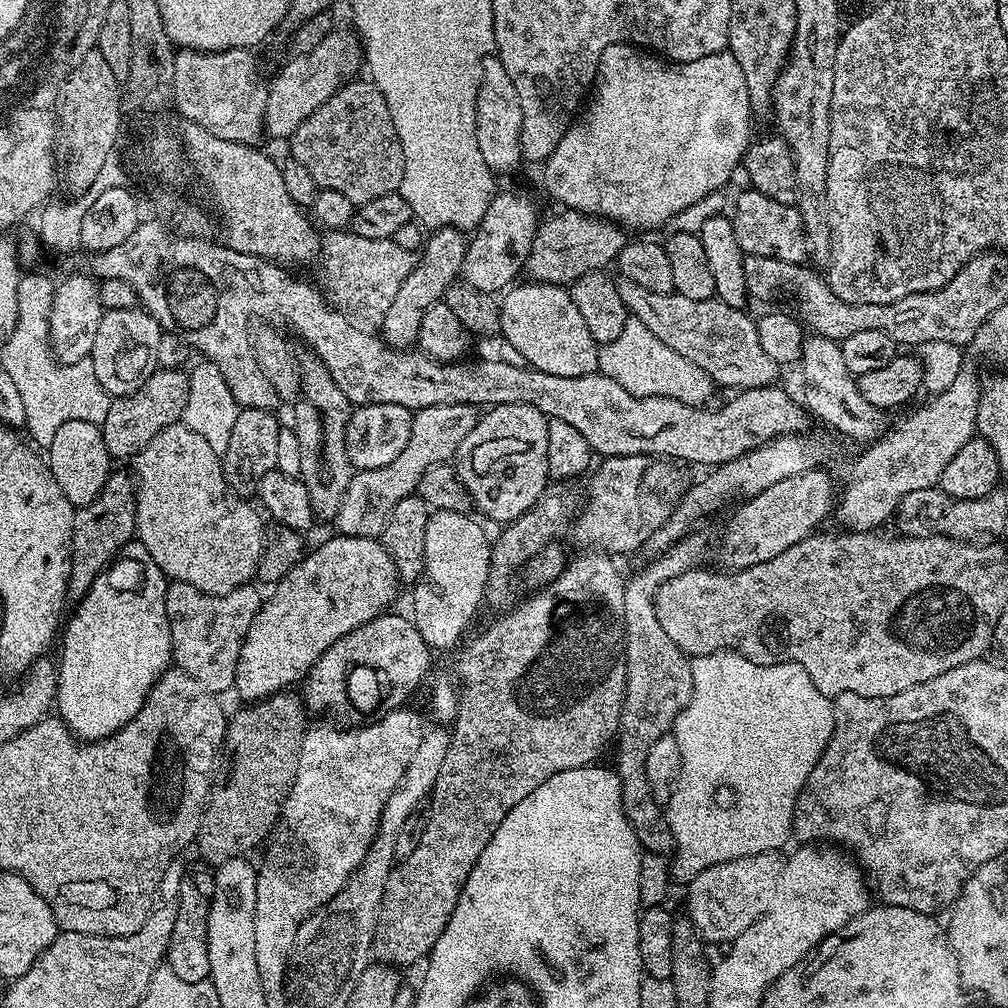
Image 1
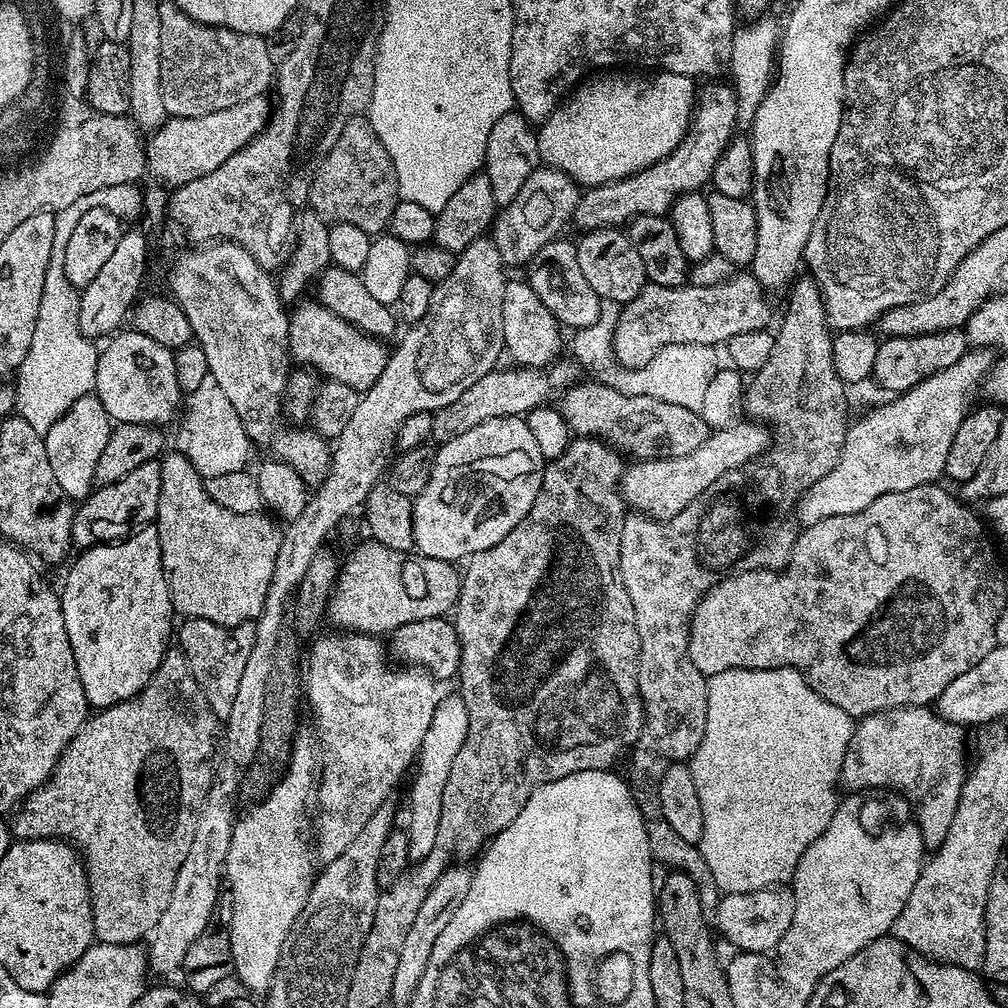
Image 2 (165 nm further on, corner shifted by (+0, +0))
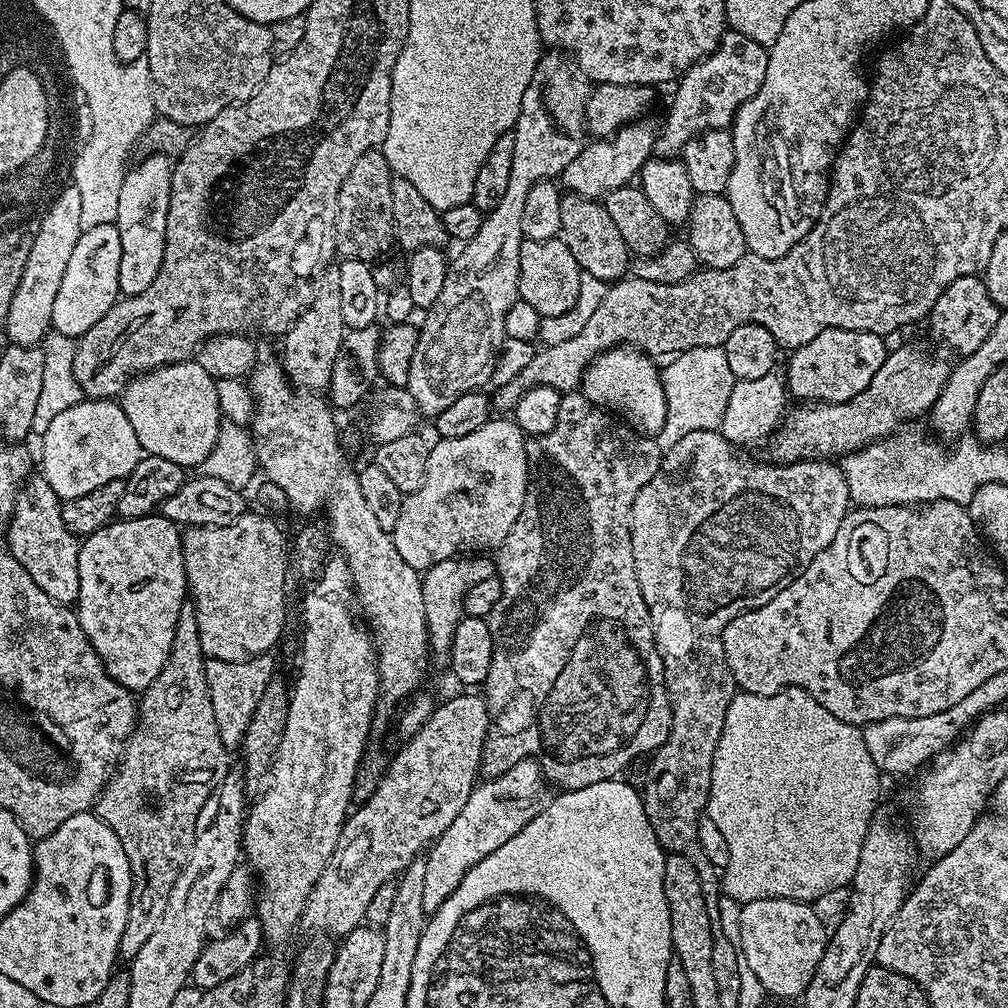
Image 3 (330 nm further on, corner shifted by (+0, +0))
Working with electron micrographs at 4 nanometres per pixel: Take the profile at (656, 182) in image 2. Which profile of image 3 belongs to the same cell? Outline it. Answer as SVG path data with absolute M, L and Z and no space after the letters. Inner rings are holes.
M731 30L725 31L720 45L684 73L675 85L676 93L672 96L668 117L664 120L664 126L658 130L655 155L660 158L679 157L686 144L698 134L719 128L727 129L736 119L736 111L750 98L754 98L754 94L758 94L758 90L762 86L762 78L766 78L768 53L769 49L765 45L754 42L752 38L746 38L746 34L738 34Z

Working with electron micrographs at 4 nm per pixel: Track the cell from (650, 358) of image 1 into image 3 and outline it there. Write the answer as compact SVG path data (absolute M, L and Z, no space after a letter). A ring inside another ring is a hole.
M719 347L686 350L686 354L663 365L660 382L665 392L666 416L664 428L658 433L658 443L665 450L691 431L719 429L726 414L726 402L730 402L730 390L737 379L730 374L724 349Z

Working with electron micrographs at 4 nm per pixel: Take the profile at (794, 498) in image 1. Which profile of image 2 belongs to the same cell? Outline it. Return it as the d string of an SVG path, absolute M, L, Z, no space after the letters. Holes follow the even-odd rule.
M989 349L969 350L954 366L918 382L909 392L899 393L898 398L889 399L889 404L862 417L857 424L855 421L844 437L844 449L834 470L814 482L800 497L801 525L822 522L822 518L838 514L858 514L858 510L866 510L882 494L939 481L944 476L946 454L950 454L954 434L958 434L958 426L962 426L970 411L972 395L977 395L993 367L994 356Z

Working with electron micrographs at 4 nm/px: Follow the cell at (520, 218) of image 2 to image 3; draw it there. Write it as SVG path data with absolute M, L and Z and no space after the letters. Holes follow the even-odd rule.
M632 126L615 132L610 138L598 138L585 143L578 158L574 158L574 162L570 162L570 166L566 166L560 173L559 183L569 193L585 200L600 200L607 192L631 185L639 177L646 161L653 159L656 147L657 133L640 127Z

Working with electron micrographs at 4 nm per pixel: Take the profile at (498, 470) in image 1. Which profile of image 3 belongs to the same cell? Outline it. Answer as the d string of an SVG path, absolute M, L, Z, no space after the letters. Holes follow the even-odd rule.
M489 418L466 438L435 443L428 450L426 478L417 492L405 495L402 514L390 534L398 554L418 570L453 556L499 549L522 514L529 482L526 437L515 419Z

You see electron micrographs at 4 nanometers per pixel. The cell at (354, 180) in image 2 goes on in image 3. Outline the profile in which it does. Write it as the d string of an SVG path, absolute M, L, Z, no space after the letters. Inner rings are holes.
M373 150L358 161L354 170L346 176L346 182L342 182L336 207L336 252L343 259L373 262L388 247L393 247L396 239L393 179L393 170L386 162L383 151Z

